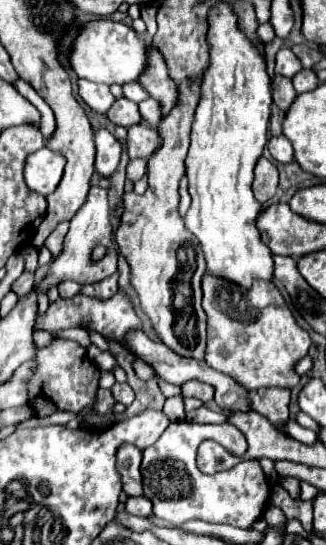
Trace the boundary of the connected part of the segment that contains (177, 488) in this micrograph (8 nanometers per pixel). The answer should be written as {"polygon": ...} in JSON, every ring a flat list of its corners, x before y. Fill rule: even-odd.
{"polygon":[[172,422,162,436,148,446,142,454,142,488,144,496,152,500,152,514,174,526,188,520,204,520,214,524,230,524,236,528,250,528,264,512,270,498,270,482,262,472,258,460,244,460,232,470,204,476,196,466,196,450,200,442,216,440,232,454,246,452,246,438,242,432,224,424,194,424,194,422]]}

